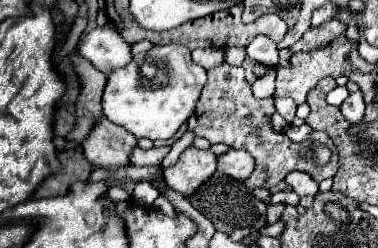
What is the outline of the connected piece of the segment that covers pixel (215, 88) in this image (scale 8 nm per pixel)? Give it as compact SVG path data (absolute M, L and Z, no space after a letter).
M219 63L217 67L209 69L207 75L209 75L209 79L201 91L197 109L195 109L193 117L189 117L189 131L195 131L197 137L205 137L211 143L227 143L233 149L249 151L257 161L257 169L245 181L245 185L249 185L249 189L255 189L255 187L271 189L277 183L281 183L287 177L287 173L291 173L295 169L307 171L315 181L323 181L337 173L337 169L339 169L337 150L333 140L325 132L313 131L313 141L331 147L333 159L329 165L317 167L313 159L299 155L305 150L305 145L293 143L287 135L271 129L267 119L275 111L273 99L263 99L263 101L255 99L251 93L251 85L245 81L245 71L241 67Z

